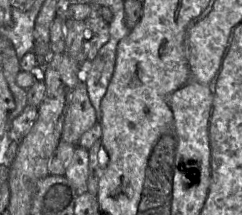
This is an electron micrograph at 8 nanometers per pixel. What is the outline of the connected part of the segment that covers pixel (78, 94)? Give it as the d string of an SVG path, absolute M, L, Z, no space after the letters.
M81 81L76 86L64 120L61 141L78 146L86 131L96 125L95 109L89 99L87 85Z

